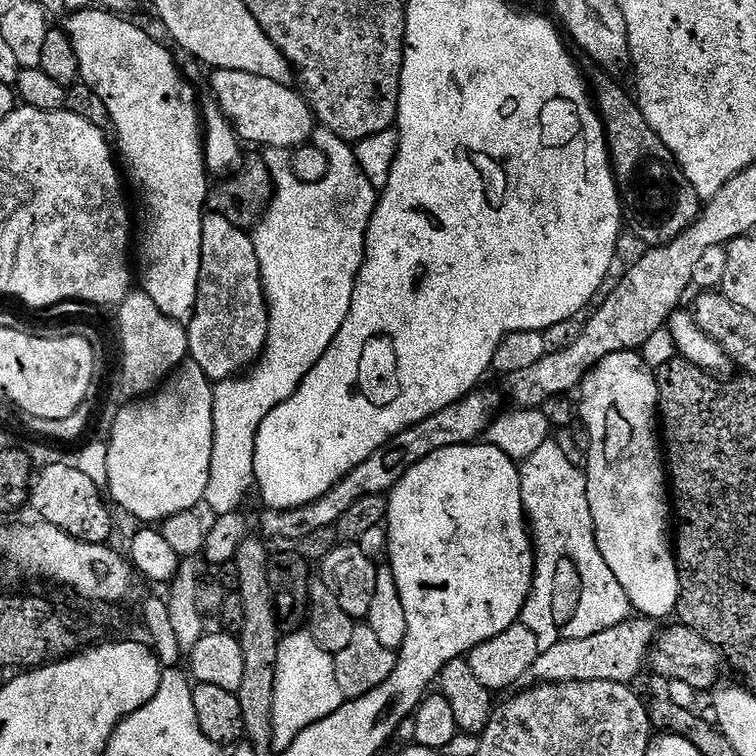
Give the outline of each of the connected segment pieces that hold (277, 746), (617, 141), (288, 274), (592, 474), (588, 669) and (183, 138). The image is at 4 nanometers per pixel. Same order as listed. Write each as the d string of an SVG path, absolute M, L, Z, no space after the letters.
M296 630L280 641L276 677L274 678L274 714L272 715L272 751L283 754L314 722L322 722L345 703L342 686L338 686L336 661L307 630Z
M603 70L595 73L597 76L590 80L590 92L594 97L600 121L604 124L604 133L608 139L608 156L612 159L612 172L616 175L616 187L620 189L620 204L624 208L624 219L627 227L632 227L632 232L644 243L644 246L668 244L678 234L682 234L694 221L700 217L702 201L700 195L690 186L686 174L678 166L678 162L666 150L662 138L650 130L650 122L642 114L639 103L632 100L624 93L624 88L619 84L615 75Z
M329 135L327 139L321 139L319 145L330 162L330 170L326 174L326 178L322 178L322 182L314 182L313 184L303 184L302 182L298 182L298 178L294 178L294 174L292 173L292 152L289 149L269 148L263 153L266 166L272 175L272 200L268 203L268 209L261 216L259 224L256 225L254 231L251 233L251 237L254 242L254 250L258 254L258 266L260 267L260 277L262 278L262 286L264 287L264 298L268 302L268 337L266 338L266 346L264 347L263 354L260 355L260 359L252 365L247 374L241 374L231 380L219 381L212 390L214 438L212 439L212 457L210 458L210 482L206 486L203 503L205 505L208 504L209 510L216 516L241 511L241 505L244 499L247 498L248 491L253 491L254 488L256 478L256 471L254 470L254 450L256 449L258 430L262 426L266 414L270 414L270 410L274 410L274 406L282 406L282 402L286 402L286 398L290 398L296 393L298 386L306 378L306 374L310 374L310 370L314 370L318 358L322 358L322 354L326 354L326 350L334 342L338 330L342 330L342 322L346 322L346 318L350 314L350 302L354 298L354 286L356 285L356 279L364 261L366 234L370 226L370 218L376 209L378 190L370 184L370 179L366 178L362 167L359 166L355 147L349 141L334 135Z
M639 351L610 354L594 366L578 389L578 416L588 428L590 442L586 453L588 468L588 501L594 522L594 534L606 558L606 566L618 578L633 609L647 604L660 604L667 598L668 583L678 578L674 544L670 539L670 477L666 471L666 456L658 435L660 391L655 375L648 373L648 364Z
M629 618L624 620L618 626L614 626L610 630L602 630L602 634L590 634L590 638L578 638L576 635L569 635L569 640L560 640L557 644L552 644L545 647L538 654L538 658L534 662L534 666L530 666L528 675L526 677L527 683L529 685L535 686L537 684L561 684L562 682L618 682L619 684L631 685L633 683L632 679L639 674L640 671L645 671L646 661L648 658L648 653L651 652L653 644L656 642L656 637L658 635L658 627L652 620L635 620L635 618Z
M87 6L81 9L80 11L73 11L71 15L68 17L69 20L64 22L62 24L62 27L64 29L64 32L68 36L68 40L71 42L71 44L74 46L74 54L78 54L78 66L80 67L80 80L83 81L83 83L88 84L100 97L102 98L103 104L106 106L106 110L110 110L110 118L112 119L112 132L114 133L114 144L115 147L118 149L119 155L122 157L124 155L124 160L126 163L129 164L128 172L130 175L132 175L132 180L134 183L137 184L138 187L141 188L140 192L140 200L142 203L144 203L144 208L146 211L148 211L148 220L144 220L141 222L139 221L138 227L135 229L134 232L134 256L136 259L136 256L138 259L140 259L140 268L138 264L138 284L139 287L142 289L143 292L151 298L151 300L154 301L154 306L158 306L158 310L162 310L162 314L166 318L170 318L174 322L178 322L179 324L187 326L189 322L194 318L194 306L198 302L198 282L200 281L200 271L202 270L202 222L204 221L204 217L206 215L206 205L208 202L208 194L210 191L210 183L208 184L208 179L210 179L209 173L206 171L206 165L204 162L204 142L202 139L202 112L201 109L198 107L196 109L196 92L194 89L191 88L190 85L187 84L186 81L183 80L182 77L180 77L180 68L178 65L176 65L176 60L174 57L171 56L170 53L167 52L166 49L163 48L162 45L159 44L158 41L155 40L154 37L151 36L148 32L143 32L142 29L139 28L136 24L131 24L131 19L125 18L123 15L114 13L114 12L106 12L102 8L98 8L95 6Z

